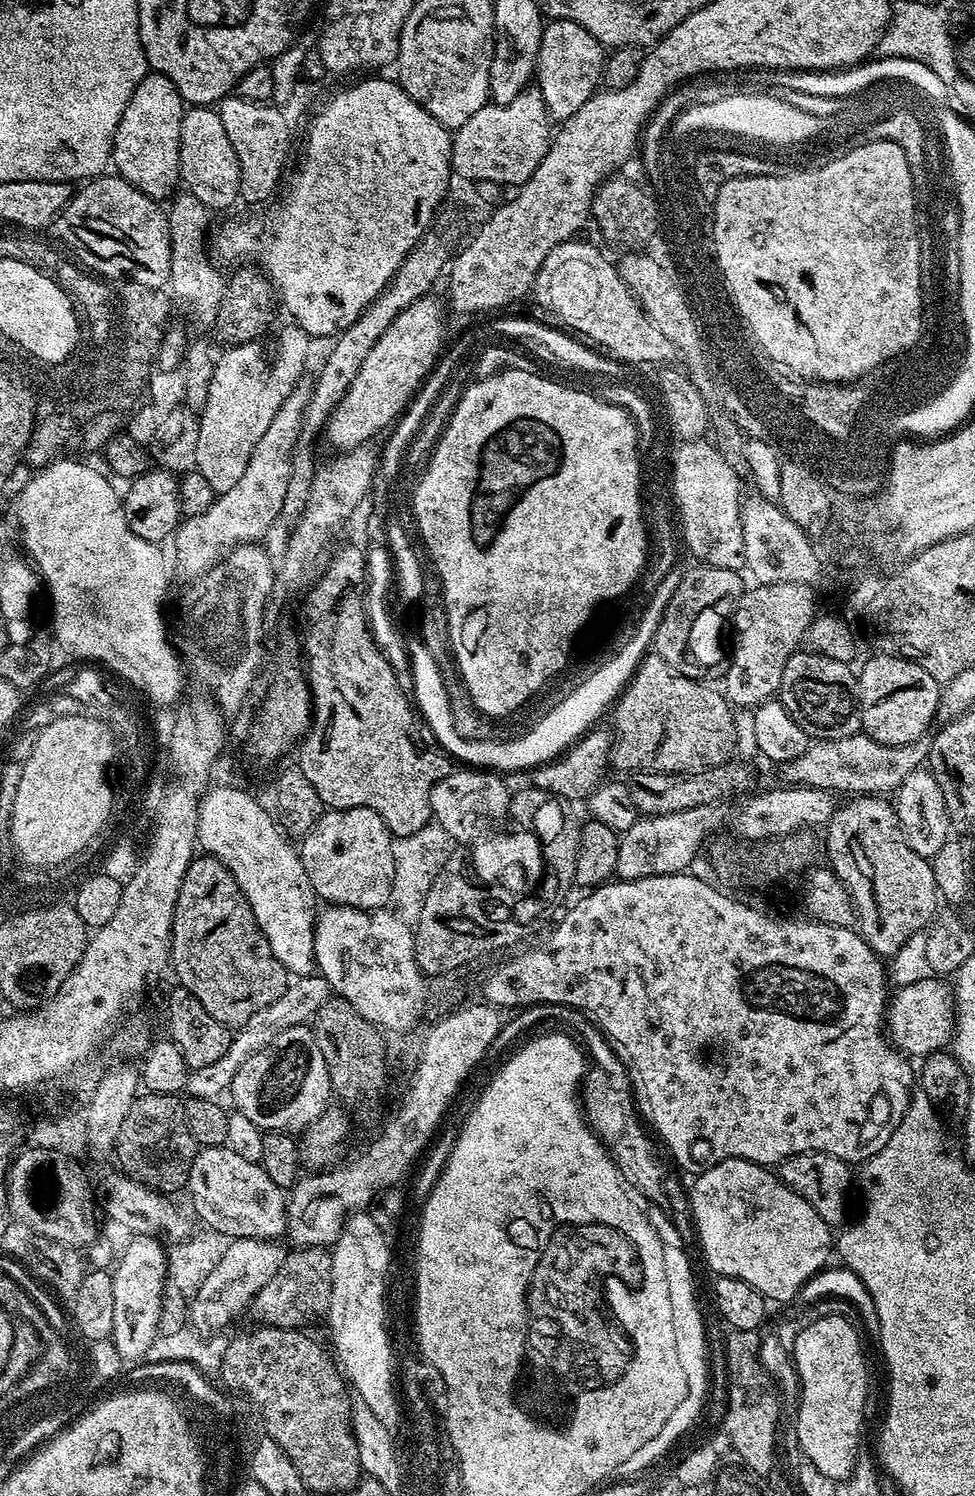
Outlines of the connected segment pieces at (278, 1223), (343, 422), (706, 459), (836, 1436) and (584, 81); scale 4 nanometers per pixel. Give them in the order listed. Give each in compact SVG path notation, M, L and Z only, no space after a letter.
M200 1148L190 1166L186 1192L192 1195L192 1208L200 1215L201 1222L225 1238L279 1241L285 1235L285 1193L276 1187L260 1164L246 1162L232 1148Z
M432 294L422 296L412 305L406 306L378 338L378 342L374 343L358 376L328 419L326 437L336 450L369 443L373 439L371 436L378 435L388 423L392 424L420 391L425 377L441 355L438 346L446 341L446 335L440 329L440 315L446 308L434 297Z
M707 439L681 443L676 461L671 461L674 504L680 507L680 528L684 531L684 544L697 556L700 564L722 566L726 570L744 568L744 543L740 506L741 477L726 464L715 443Z
M847 1315L821 1316L802 1330L790 1351L795 1372L800 1377L798 1442L803 1459L809 1460L826 1478L847 1480L856 1471L856 1460L862 1449L860 1427L864 1424L864 1403L868 1400L868 1360L864 1357L861 1329L856 1329Z
M552 20L545 23L536 59L534 84L553 121L566 122L578 114L578 110L590 97L596 95L604 75L605 59L605 45L598 43L578 22Z

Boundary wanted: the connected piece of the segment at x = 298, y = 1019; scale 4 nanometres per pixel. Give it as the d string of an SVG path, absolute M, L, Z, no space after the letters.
M309 974L293 979L288 988L283 992L277 1002L257 1013L246 1022L243 1027L233 1033L230 1046L227 1047L222 1058L210 1062L209 1066L193 1069L188 1076L185 1091L188 1096L206 1098L207 1100L219 1099L231 1087L234 1075L241 1068L242 1063L249 1060L258 1050L274 1040L281 1032L290 1028L297 1028L309 1023L316 1016L326 1001L333 997L332 986L328 980L319 974Z

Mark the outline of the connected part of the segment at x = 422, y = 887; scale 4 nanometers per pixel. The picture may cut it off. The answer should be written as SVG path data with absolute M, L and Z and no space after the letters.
M431 820L422 830L412 835L398 836L392 841L390 887L388 890L389 901L399 907L399 913L406 918L415 918L421 912L422 902L429 893L434 879L445 866L454 848L455 840L444 830L437 821Z

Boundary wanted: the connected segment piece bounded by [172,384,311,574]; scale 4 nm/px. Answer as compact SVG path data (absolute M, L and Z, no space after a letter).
M298 384L283 400L273 421L266 428L246 464L245 473L230 490L219 493L202 514L185 517L173 535L172 543L179 562L192 574L211 568L225 553L239 544L257 543L262 540L274 522L281 517L282 504L290 475L292 452L298 442L304 410L311 389Z

